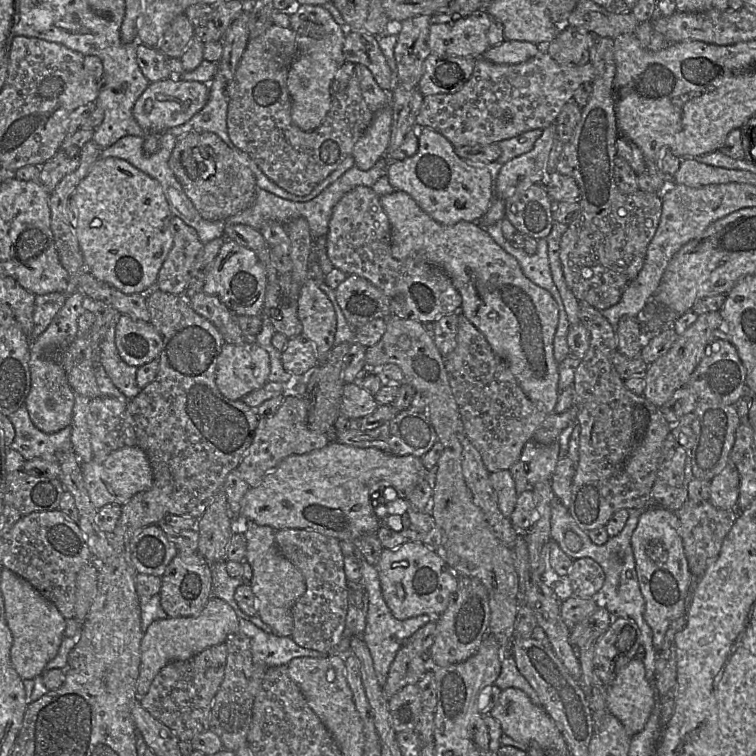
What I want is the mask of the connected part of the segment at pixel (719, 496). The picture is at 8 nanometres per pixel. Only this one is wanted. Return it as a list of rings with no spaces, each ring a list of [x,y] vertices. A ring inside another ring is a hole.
[[[733,462],[710,480],[709,502],[723,510],[736,509],[739,498],[740,477]]]

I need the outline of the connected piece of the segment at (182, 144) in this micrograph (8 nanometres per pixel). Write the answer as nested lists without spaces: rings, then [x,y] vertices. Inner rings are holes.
[[[189,132],[177,138],[169,166],[204,219],[225,220],[253,204],[257,187],[255,176],[219,136],[211,132]]]

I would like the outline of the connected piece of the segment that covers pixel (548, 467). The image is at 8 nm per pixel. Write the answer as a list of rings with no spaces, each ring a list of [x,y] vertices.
[[[532,439],[524,445],[519,461],[524,463],[529,487],[544,481],[551,481],[559,460],[559,443],[540,444]]]

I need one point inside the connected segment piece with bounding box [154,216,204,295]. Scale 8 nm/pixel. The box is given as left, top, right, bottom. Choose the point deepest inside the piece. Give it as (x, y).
(173, 276)

